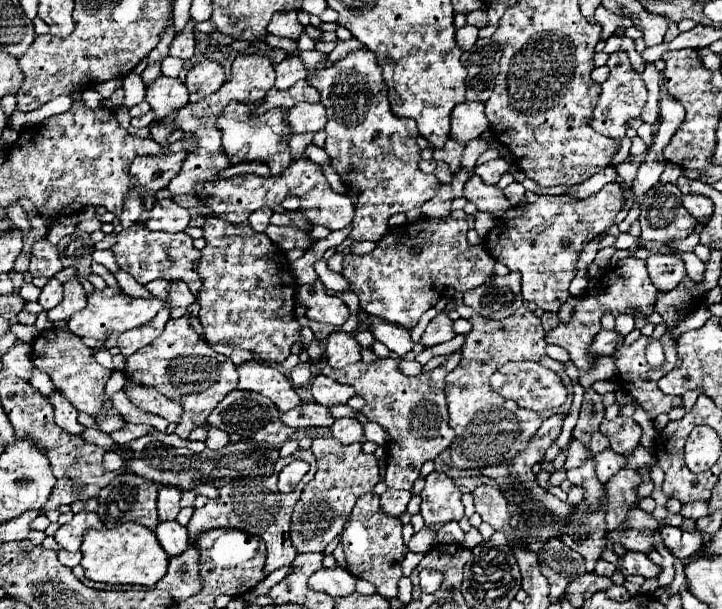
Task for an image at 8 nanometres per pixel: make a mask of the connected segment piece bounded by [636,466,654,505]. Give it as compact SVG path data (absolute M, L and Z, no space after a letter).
M644 466L644 468L638 468L637 471L642 475L643 483L638 489L638 499L636 505L638 505L641 499L651 496L651 493L654 490L654 483L650 478L649 468Z

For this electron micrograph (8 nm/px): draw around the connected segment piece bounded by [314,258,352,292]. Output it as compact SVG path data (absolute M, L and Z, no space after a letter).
M322 258L322 260L318 260L318 262L314 264L314 270L316 270L318 278L322 280L322 284L324 284L328 290L336 290L336 292L352 290L352 288L350 288L350 282L348 282L346 278L342 278L342 274L332 272L332 270L328 268L328 264L326 264L326 260L324 260L324 258Z

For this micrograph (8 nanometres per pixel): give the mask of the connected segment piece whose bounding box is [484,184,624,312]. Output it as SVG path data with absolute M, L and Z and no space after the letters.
M606 184L586 200L574 200L568 194L540 196L536 202L512 206L496 218L484 244L496 260L504 262L510 270L520 270L526 302L538 304L544 312L558 312L566 298L570 298L568 286L576 276L576 262L582 248L614 224L614 216L622 210L622 204L624 194L620 184Z

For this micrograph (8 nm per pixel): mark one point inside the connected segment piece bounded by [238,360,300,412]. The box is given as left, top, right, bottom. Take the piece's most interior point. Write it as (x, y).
(255, 376)

